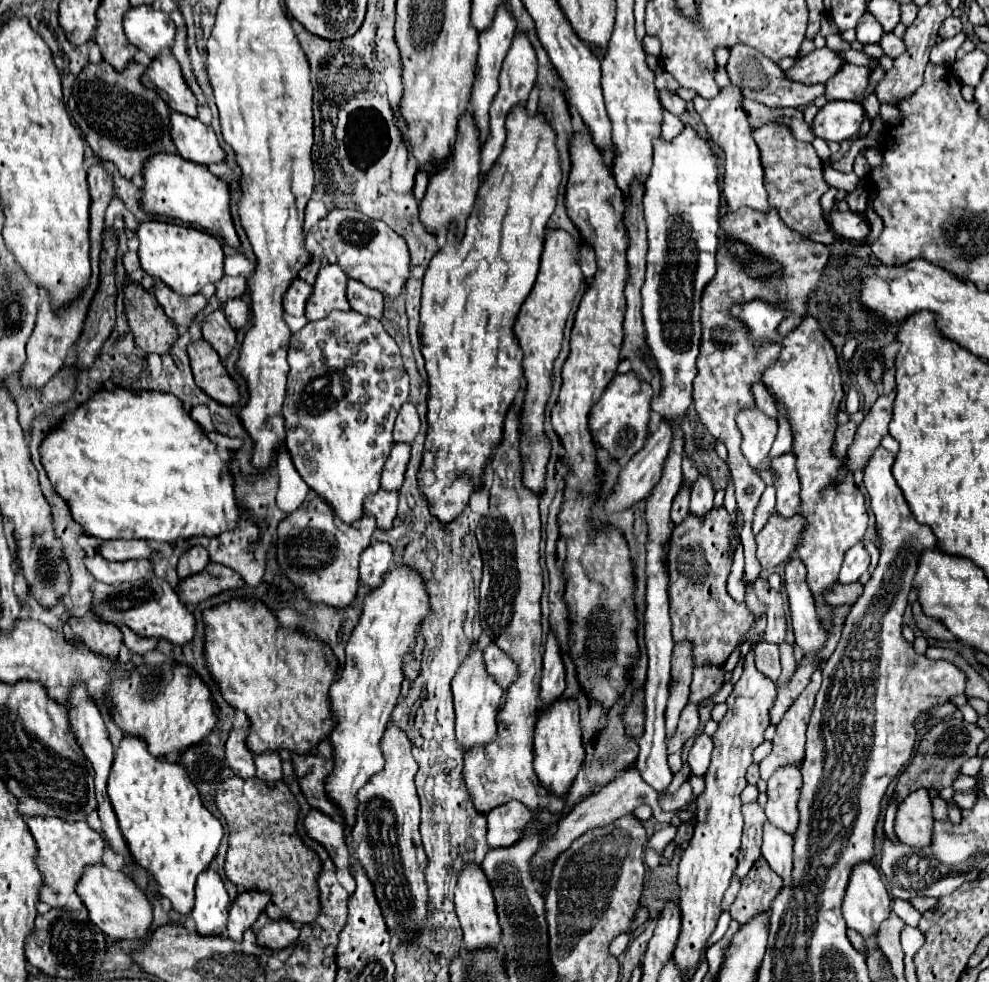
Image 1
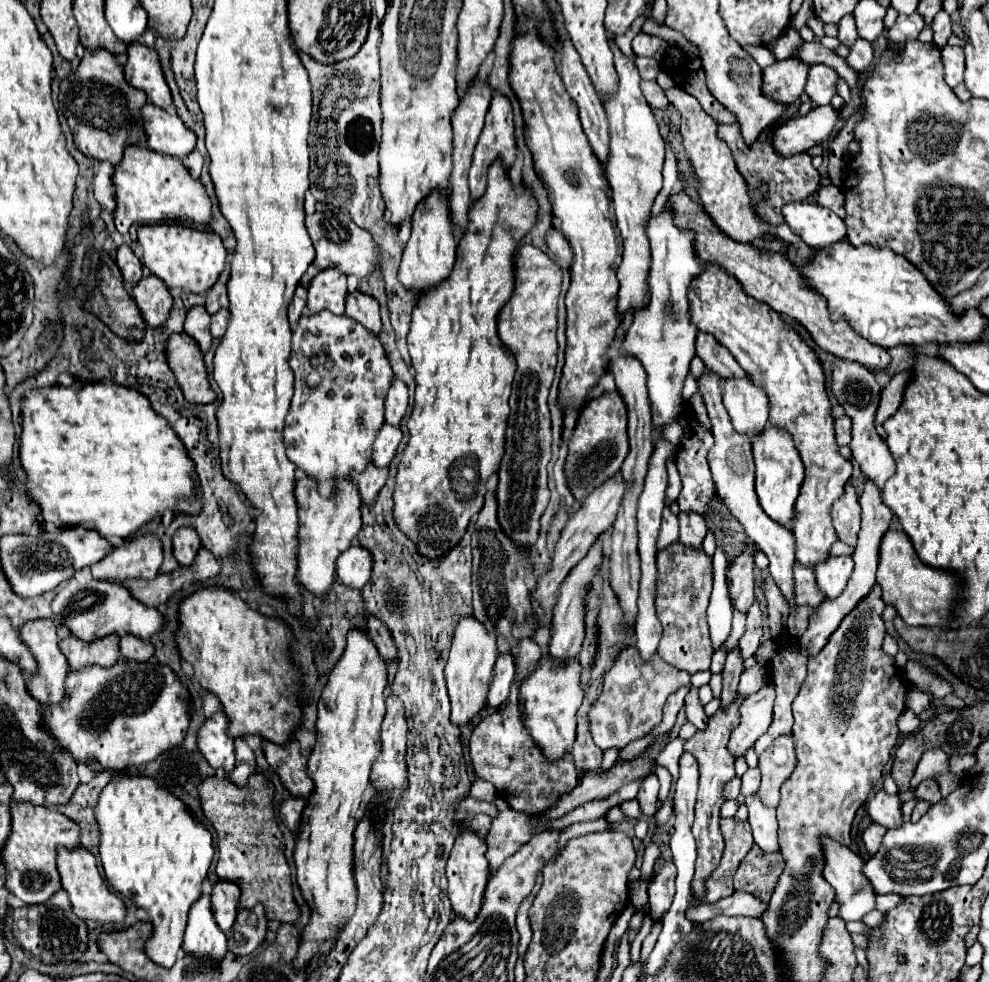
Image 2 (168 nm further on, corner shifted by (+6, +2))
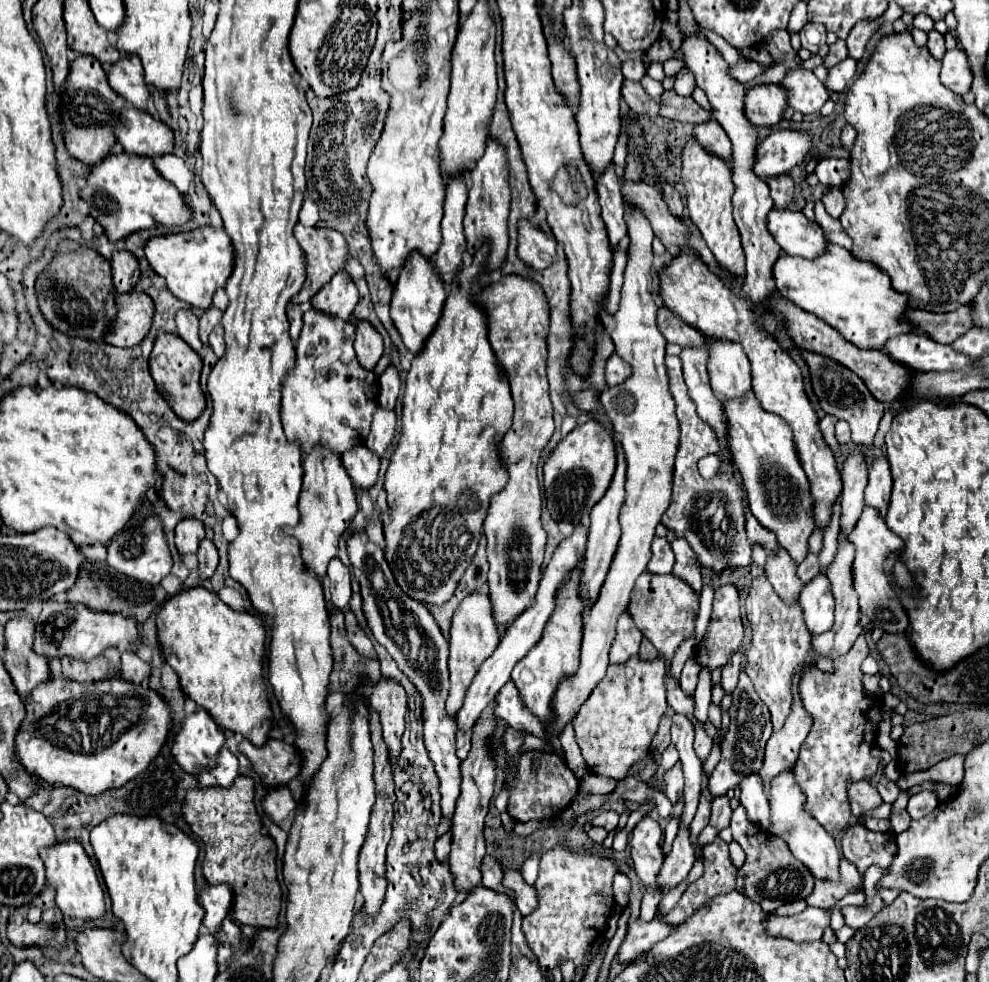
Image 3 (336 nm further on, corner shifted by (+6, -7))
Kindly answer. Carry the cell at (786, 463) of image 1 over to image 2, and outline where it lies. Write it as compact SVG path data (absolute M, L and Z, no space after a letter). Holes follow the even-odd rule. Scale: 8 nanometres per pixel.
M767 426L767 430L761 436L757 436L757 440L753 440L753 456L755 456L755 468L757 468L755 488L757 488L761 508L775 522L789 526L789 520L793 518L793 504L797 500L797 492L803 480L801 458L797 456L797 450L793 448L793 440L789 440L785 432L777 432L777 428Z

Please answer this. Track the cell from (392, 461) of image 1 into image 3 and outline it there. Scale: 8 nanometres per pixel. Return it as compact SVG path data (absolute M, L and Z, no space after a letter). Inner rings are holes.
M377 407L377 411L373 413L373 423L371 423L371 431L369 437L365 441L365 445L377 453L383 455L385 449L391 445L395 437L395 413L383 407Z

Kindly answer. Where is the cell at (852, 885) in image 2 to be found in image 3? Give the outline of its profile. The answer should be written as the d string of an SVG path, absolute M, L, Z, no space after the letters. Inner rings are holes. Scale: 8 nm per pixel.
M793 769L781 771L777 777L771 779L769 791L767 791L767 801L771 809L771 827L769 831L777 837L781 837L789 851L817 877L817 879L839 879L837 865L839 865L839 849L835 847L835 839L805 811L805 793L795 781Z

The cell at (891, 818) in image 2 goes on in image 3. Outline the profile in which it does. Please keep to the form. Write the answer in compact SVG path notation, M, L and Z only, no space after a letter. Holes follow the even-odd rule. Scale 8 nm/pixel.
M849 781L849 803L851 813L855 817L861 817L865 811L879 807L883 801L877 793L877 789L869 781Z

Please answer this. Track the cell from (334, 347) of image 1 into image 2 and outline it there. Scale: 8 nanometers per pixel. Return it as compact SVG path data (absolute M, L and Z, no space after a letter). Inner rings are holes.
M329 310L299 318L289 366L295 374L295 394L285 418L287 456L317 482L323 498L335 498L339 478L351 478L373 462L373 442L385 424L385 396L395 374L373 332Z

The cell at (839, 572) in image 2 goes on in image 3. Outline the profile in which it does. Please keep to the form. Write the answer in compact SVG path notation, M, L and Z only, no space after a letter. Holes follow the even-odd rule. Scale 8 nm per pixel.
M817 575L801 589L799 605L803 609L803 621L809 633L819 635L825 633L833 625L833 593L829 589L829 581L825 575Z

